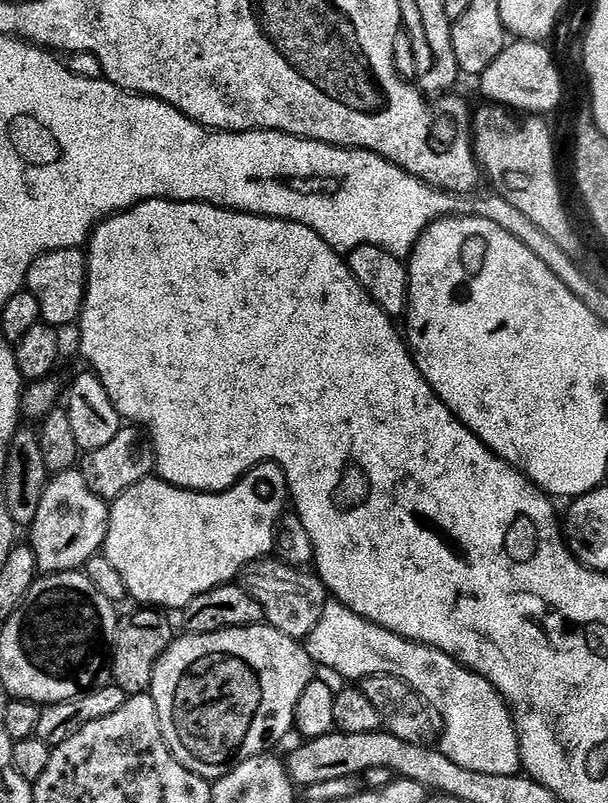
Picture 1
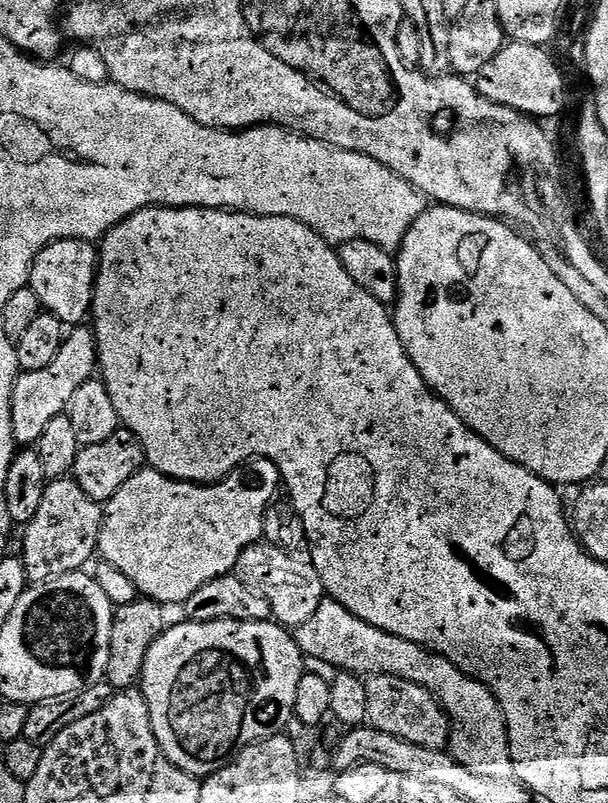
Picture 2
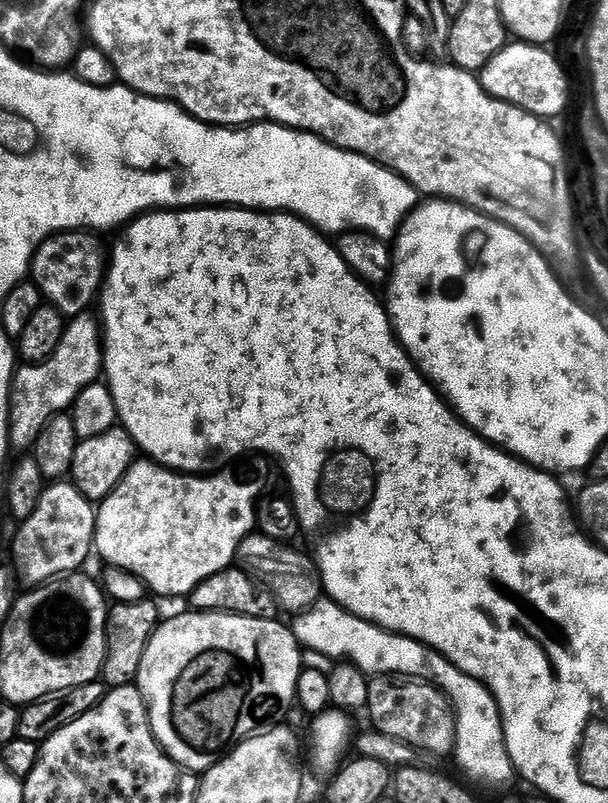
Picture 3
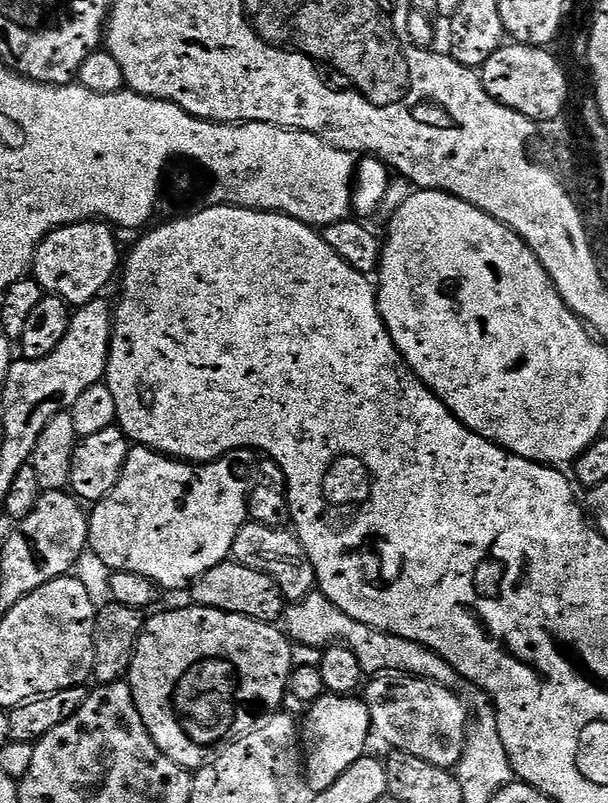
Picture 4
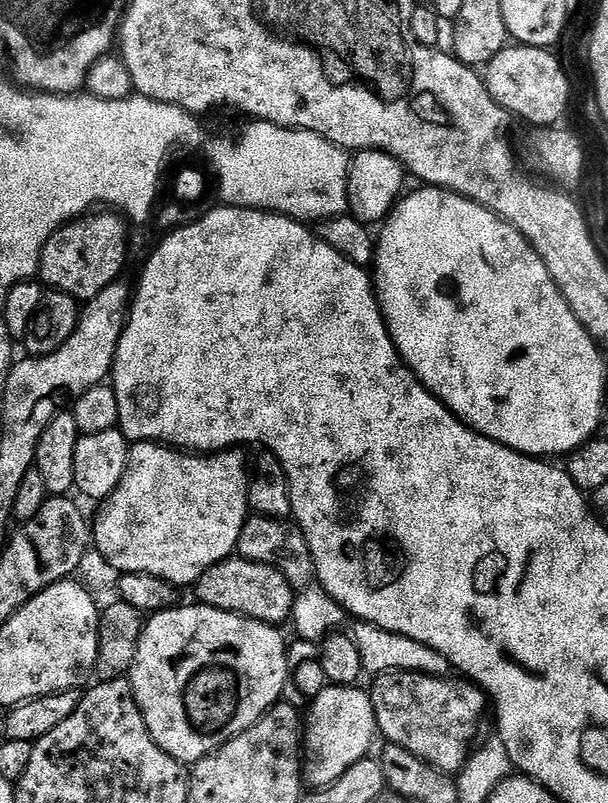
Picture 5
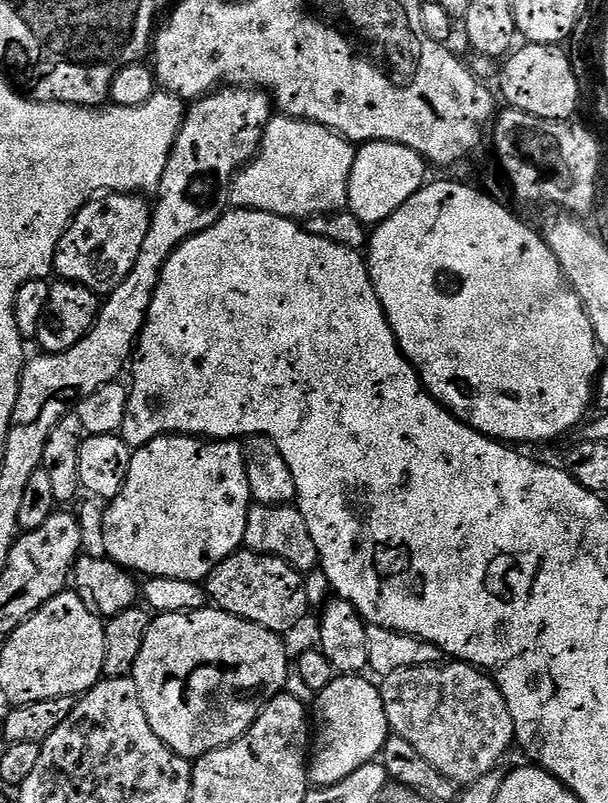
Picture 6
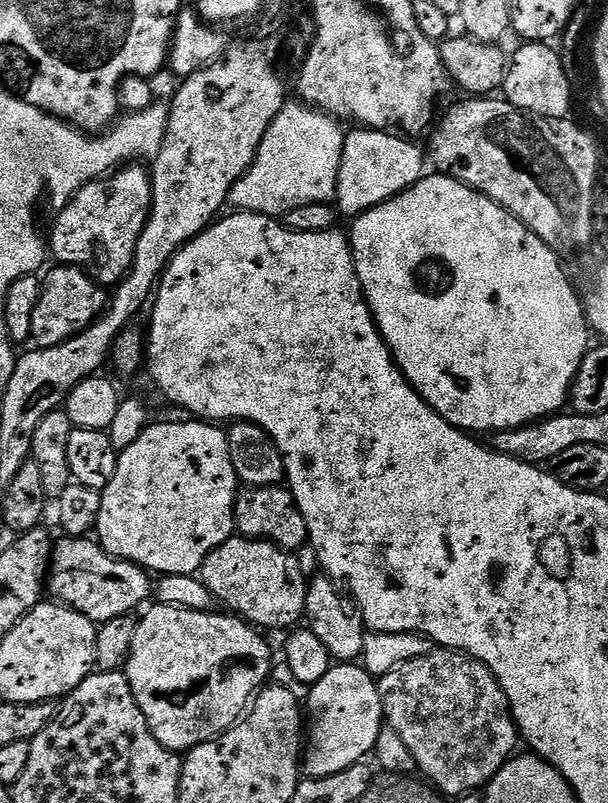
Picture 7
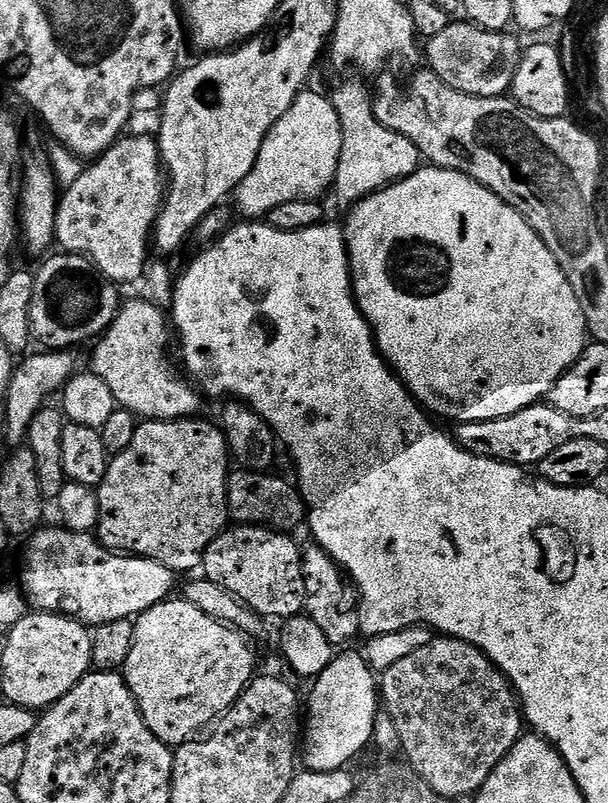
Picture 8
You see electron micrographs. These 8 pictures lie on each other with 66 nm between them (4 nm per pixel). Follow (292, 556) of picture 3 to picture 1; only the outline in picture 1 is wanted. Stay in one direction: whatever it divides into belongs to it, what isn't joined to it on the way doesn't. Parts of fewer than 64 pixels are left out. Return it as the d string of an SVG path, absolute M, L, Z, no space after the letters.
M265 558L249 564L242 573L242 587L264 608L264 620L292 640L301 642L307 641L314 626L318 626L318 618L322 618L322 610L330 603L330 593L320 581L319 575L309 572L301 570L299 567L292 567L291 564L280 558Z

